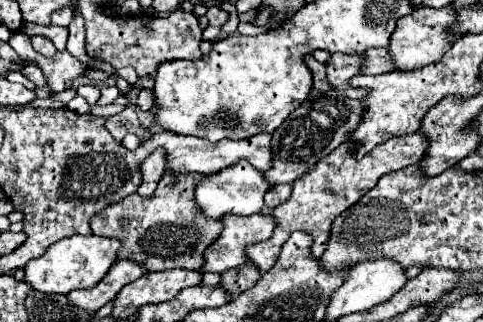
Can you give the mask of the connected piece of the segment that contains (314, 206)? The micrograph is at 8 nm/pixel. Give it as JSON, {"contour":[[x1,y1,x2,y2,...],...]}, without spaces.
{"contour":[[417,130,417,132,401,136,397,140,387,140,385,144,377,146,373,152,365,154,359,162,357,158,353,158,353,152,357,152,357,144,343,142,337,150,333,150,329,156,325,156,313,170,309,170,307,174,297,178,293,184,291,198,285,204,279,204,277,208,273,208,271,214,277,218,277,228,267,242,253,244,247,248,247,256,249,256,251,264,255,264,261,272,271,270,281,254,283,244,295,230,305,230,313,236,313,240,315,240,313,256,321,258,325,252,325,244,329,240,333,220,339,214,343,214,349,206,353,206,357,200,361,200,361,196,365,196,365,192,375,188,377,180,381,176,403,170,411,164,417,164,425,156,427,148,429,148,429,140,425,138,425,134,421,134]]}

